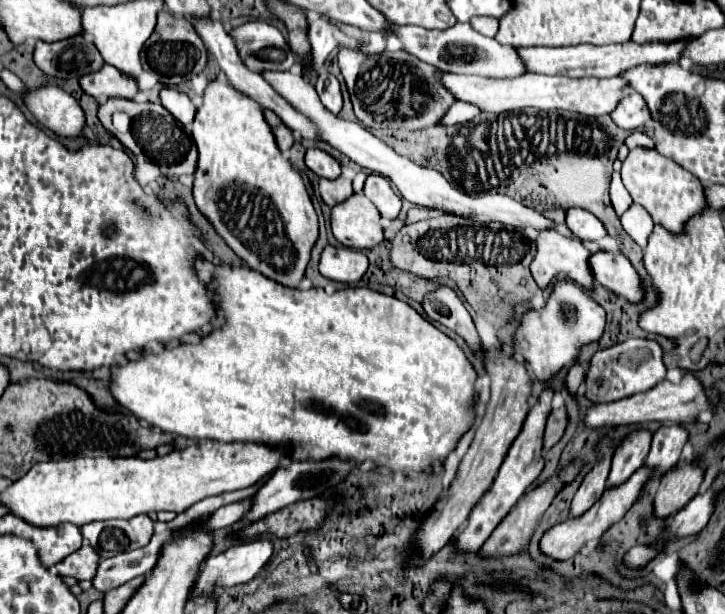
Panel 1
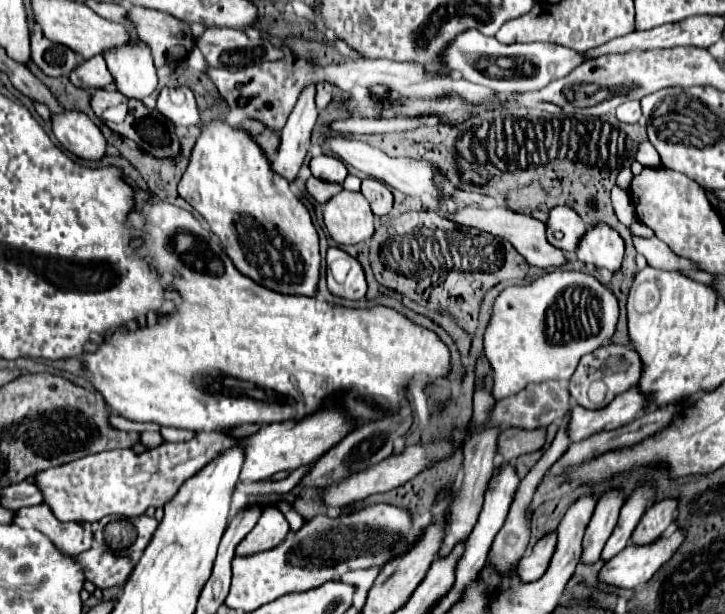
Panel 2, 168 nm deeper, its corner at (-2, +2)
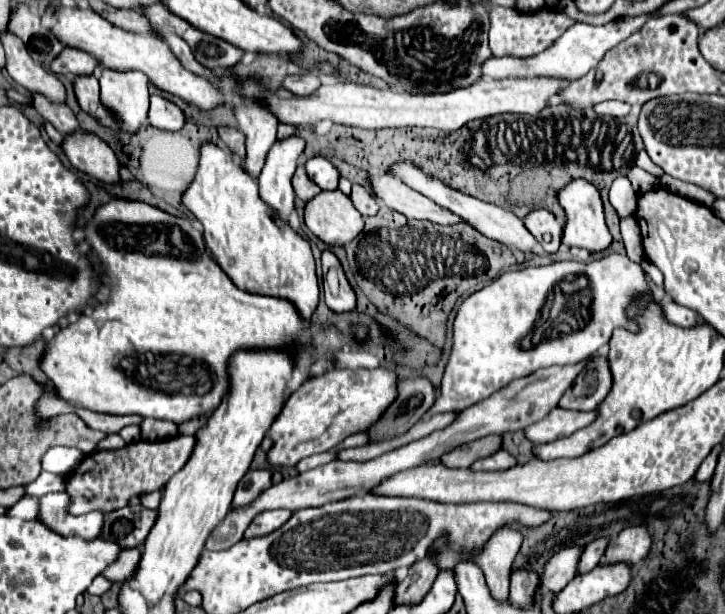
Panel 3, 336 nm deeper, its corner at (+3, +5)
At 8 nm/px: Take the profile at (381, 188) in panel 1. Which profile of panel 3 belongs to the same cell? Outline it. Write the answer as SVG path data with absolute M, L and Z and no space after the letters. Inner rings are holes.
M353 184L353 190L351 190L349 198L351 198L353 206L355 206L363 216L373 216L373 214L377 214L377 210L379 210L377 200L369 194L369 190L367 190L365 186Z

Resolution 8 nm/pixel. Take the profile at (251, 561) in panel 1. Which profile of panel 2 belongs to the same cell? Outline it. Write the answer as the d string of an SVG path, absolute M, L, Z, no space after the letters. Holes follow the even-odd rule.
M270 505L262 511L256 527L238 543L236 555L248 557L248 555L256 555L256 553L278 547L282 543L282 539L286 537L288 529L290 529L288 521L280 513L280 509Z

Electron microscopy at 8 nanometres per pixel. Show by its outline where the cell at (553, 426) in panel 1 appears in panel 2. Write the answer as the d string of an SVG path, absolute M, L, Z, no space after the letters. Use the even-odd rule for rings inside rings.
M510 427L498 437L498 449L506 461L538 451L544 447L544 443L546 443L546 427L540 427L540 429Z

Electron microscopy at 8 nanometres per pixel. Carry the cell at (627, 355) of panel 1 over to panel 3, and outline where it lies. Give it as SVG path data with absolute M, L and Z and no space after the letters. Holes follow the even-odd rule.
M597 356L589 370L583 370L573 386L561 396L559 404L565 410L579 410L579 412L591 412L599 406L599 402L605 398L611 386L611 372L607 368L607 358Z

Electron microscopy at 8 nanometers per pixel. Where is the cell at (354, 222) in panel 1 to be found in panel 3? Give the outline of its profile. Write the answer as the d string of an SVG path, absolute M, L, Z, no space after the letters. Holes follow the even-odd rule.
M339 190L319 192L305 206L305 226L327 246L347 246L361 234L363 216Z

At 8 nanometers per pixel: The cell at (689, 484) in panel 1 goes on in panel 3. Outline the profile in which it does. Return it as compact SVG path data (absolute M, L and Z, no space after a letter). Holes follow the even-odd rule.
M645 526L625 528L615 538L609 540L601 564L623 562L627 566L635 566L637 562L649 556L649 550L651 550L651 536Z

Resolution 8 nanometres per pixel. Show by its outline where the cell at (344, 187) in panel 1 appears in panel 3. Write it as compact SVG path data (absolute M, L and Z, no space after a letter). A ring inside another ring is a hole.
M297 166L295 174L291 178L291 184L293 184L293 190L295 190L297 198L301 198L303 202L309 202L313 196L317 196L321 192L321 190L317 190L317 186L313 186L313 182L309 182L303 166Z

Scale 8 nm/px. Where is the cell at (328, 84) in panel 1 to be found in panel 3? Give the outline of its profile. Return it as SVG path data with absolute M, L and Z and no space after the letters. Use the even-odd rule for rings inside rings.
M289 74L283 78L283 88L287 88L293 94L299 94L299 96L307 96L313 90L317 90L319 86L321 86L321 82L317 76L293 76L293 74Z

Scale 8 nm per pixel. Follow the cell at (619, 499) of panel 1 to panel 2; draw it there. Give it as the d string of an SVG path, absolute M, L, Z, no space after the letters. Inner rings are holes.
M552 531L552 533L546 533L532 549L530 555L524 555L518 563L518 577L524 581L524 583L530 583L530 581L536 581L540 579L548 565L550 565L550 559L556 551L556 541L558 541L558 533Z

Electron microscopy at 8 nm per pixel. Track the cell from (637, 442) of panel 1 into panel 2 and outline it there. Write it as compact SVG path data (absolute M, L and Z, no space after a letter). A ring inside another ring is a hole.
M608 489L600 497L596 511L592 515L592 521L590 521L586 535L584 535L584 553L582 553L584 563L594 563L600 559L600 553L616 527L622 503L624 503L622 489Z

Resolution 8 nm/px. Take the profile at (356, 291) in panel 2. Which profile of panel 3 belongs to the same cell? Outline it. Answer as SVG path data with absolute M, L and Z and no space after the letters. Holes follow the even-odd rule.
M339 272L339 292L335 298L327 298L327 306L337 314L355 310L355 292L351 290L343 272Z

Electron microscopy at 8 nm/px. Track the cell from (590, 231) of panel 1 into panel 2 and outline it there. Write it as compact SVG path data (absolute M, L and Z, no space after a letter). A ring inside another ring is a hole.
M560 205L560 207L550 209L548 225L550 225L550 233L554 233L554 231L562 233L560 247L566 249L568 253L574 253L578 249L580 239L588 231L588 225L582 221L582 217L568 205Z

